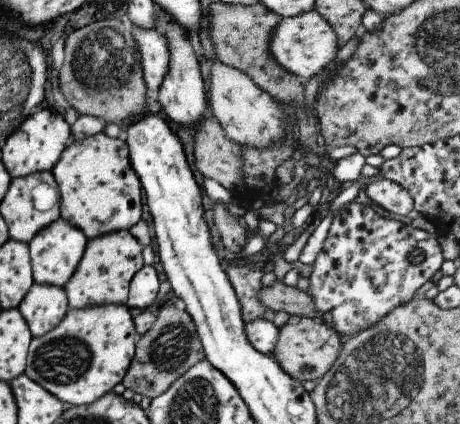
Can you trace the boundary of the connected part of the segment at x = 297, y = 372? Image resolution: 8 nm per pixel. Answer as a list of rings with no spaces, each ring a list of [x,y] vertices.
[[[289,315],[288,320],[278,327],[271,358],[287,376],[303,384],[306,380],[321,378],[329,370],[342,343],[343,339],[325,323],[315,318]]]

